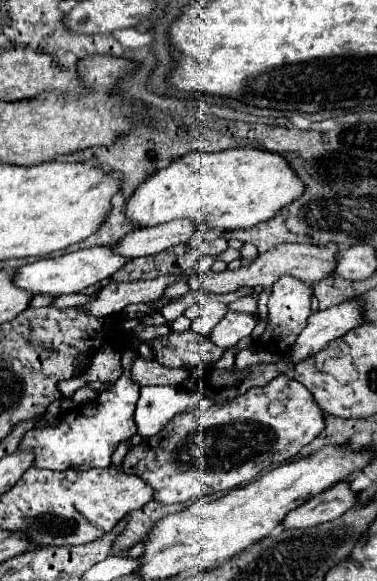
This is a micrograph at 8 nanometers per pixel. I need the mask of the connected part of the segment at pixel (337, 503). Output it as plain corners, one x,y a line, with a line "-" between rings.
341,481
325,493
315,495
311,501
303,503
295,511
289,511
283,519
283,525
287,529
307,529
325,521
333,521
335,517
347,513
351,505
355,505
355,497
359,497
359,493
353,491
347,481

